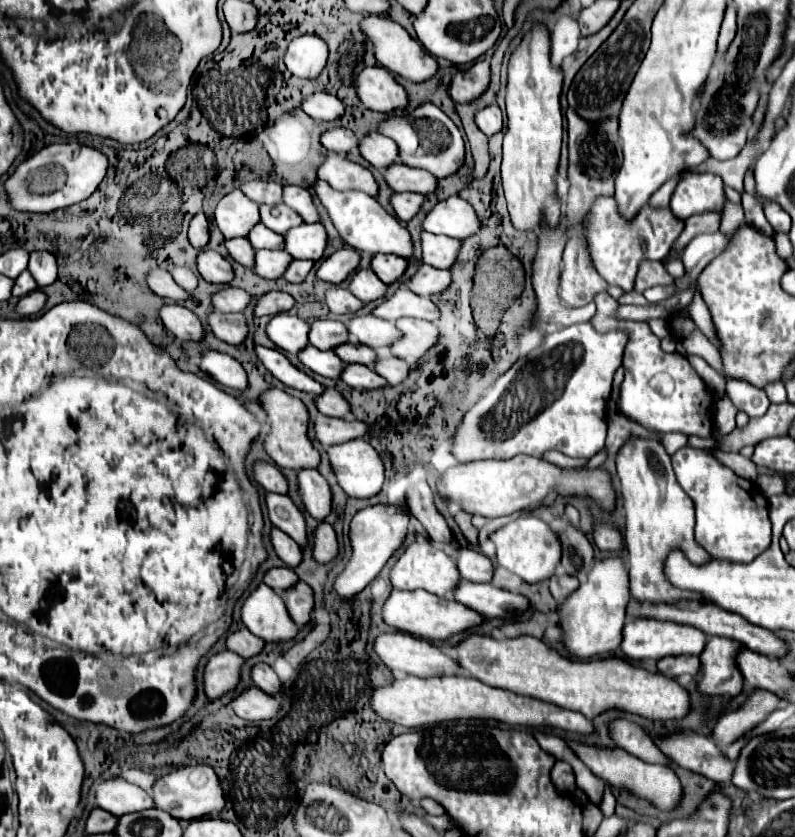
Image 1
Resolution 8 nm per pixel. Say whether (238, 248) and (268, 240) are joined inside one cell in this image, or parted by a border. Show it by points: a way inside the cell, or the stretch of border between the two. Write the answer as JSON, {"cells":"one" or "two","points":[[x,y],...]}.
{"cells":"two","points":[[246,237],[256,250]]}

